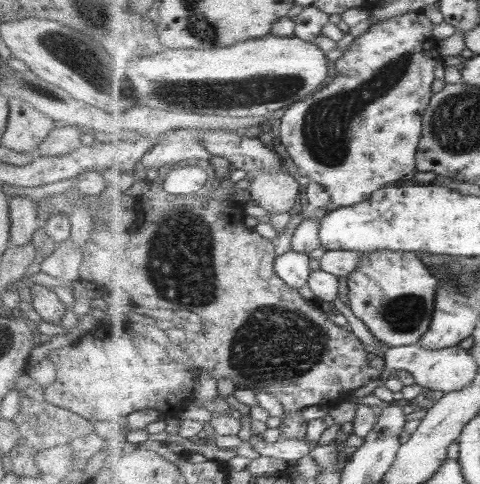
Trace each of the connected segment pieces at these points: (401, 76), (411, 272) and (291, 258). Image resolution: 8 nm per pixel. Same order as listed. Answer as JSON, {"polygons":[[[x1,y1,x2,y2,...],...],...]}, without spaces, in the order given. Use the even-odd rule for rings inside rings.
{"polygons":[[[423,10,414,13,409,13,384,23,374,24,371,28,358,37,346,50,345,55,339,60,346,62,356,62,356,70,358,74,354,76,346,76,338,72,337,77,324,90,314,93,308,100,297,102,285,111,281,125,281,140,280,142,287,148,291,158,296,165,299,166,304,174,307,174,312,181,322,183,334,199,334,204,341,207,354,206,370,200,372,195,382,187,393,185,402,180,408,174,414,174,419,171,417,155,420,151,422,136,425,132,425,112,431,105,434,93,436,80,436,68,442,62,442,54,440,54,439,45,434,37,434,22,430,20,428,14,424,14]],[[366,252,363,253,361,268,348,278,351,310,376,338,392,347,420,343,433,323,441,282,421,257,416,252]],[[294,250,277,258,278,274,294,289,300,290,309,285,313,275,312,256]]]}

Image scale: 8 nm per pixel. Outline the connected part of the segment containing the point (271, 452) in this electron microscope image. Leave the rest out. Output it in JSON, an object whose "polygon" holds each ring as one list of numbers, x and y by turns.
{"polygon":[[253,435,250,444,254,449,261,454,261,456,274,456,288,460,294,464,297,460,302,460,304,456,310,455,312,446,307,440,290,440,280,438,276,442,268,442,261,435]]}

